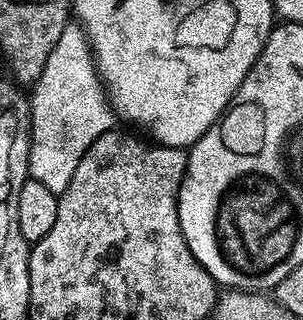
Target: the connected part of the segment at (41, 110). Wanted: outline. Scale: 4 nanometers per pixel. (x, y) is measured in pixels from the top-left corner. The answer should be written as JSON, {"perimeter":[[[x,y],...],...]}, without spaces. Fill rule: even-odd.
{"perimeter":[[[73,23],[66,25],[31,93],[29,176],[43,183],[47,191],[60,195],[67,191],[67,183],[71,183],[71,175],[75,175],[75,167],[79,167],[79,159],[83,159],[91,143],[110,132],[115,122],[83,29]]]}

